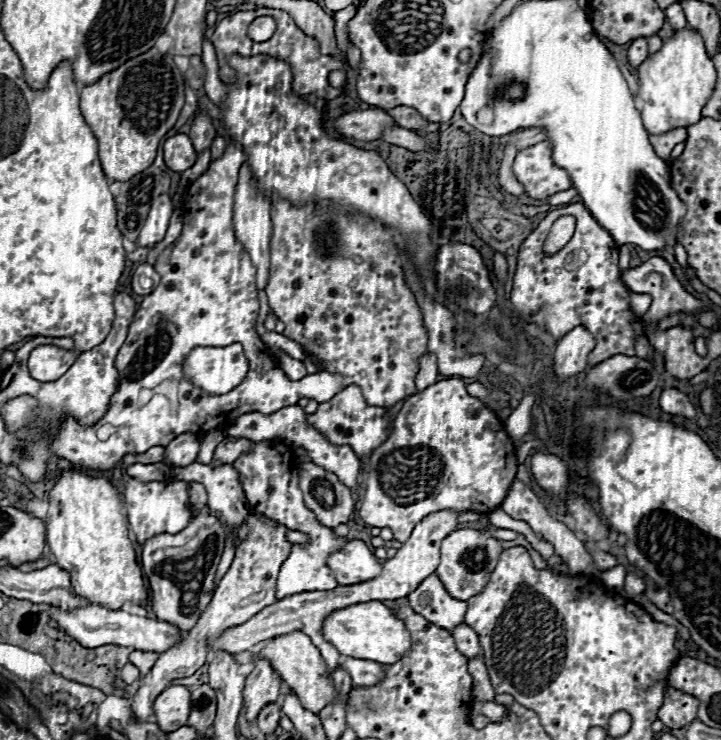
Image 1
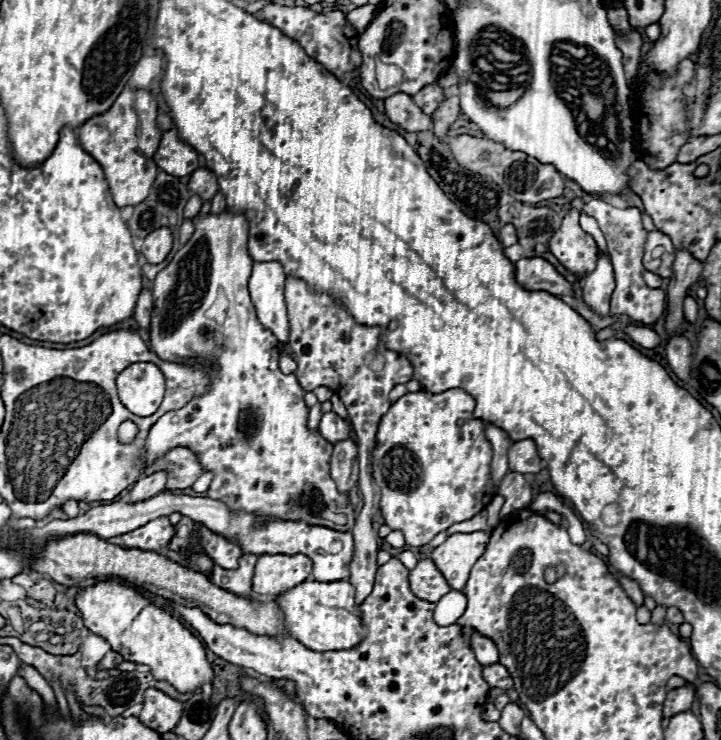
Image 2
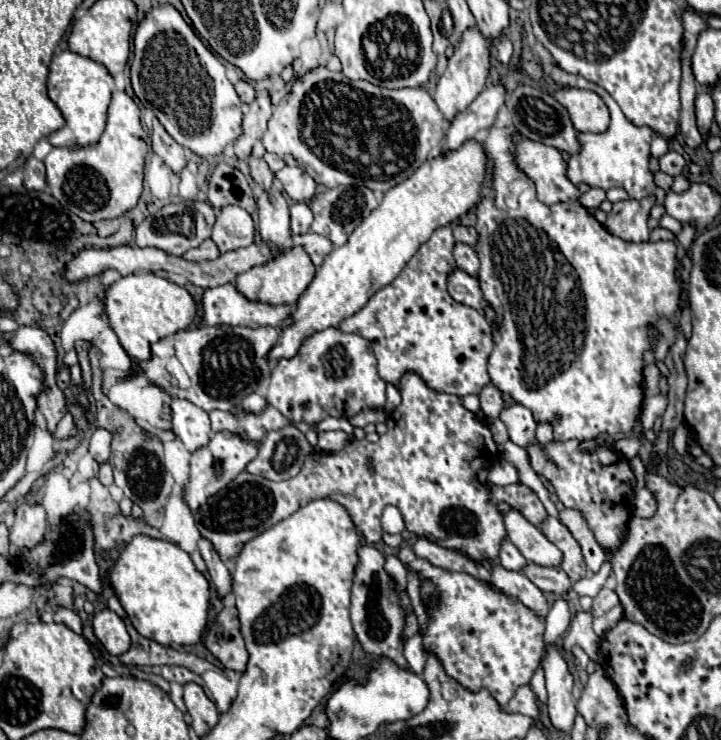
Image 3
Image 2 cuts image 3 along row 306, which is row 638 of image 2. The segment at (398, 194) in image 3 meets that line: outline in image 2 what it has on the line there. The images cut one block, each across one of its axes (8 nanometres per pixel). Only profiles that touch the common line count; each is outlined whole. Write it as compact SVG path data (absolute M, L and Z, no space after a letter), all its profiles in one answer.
M346 580L340 582L302 582L276 598L284 614L284 630L316 652L352 648L364 638L358 606L354 604L354 586Z

